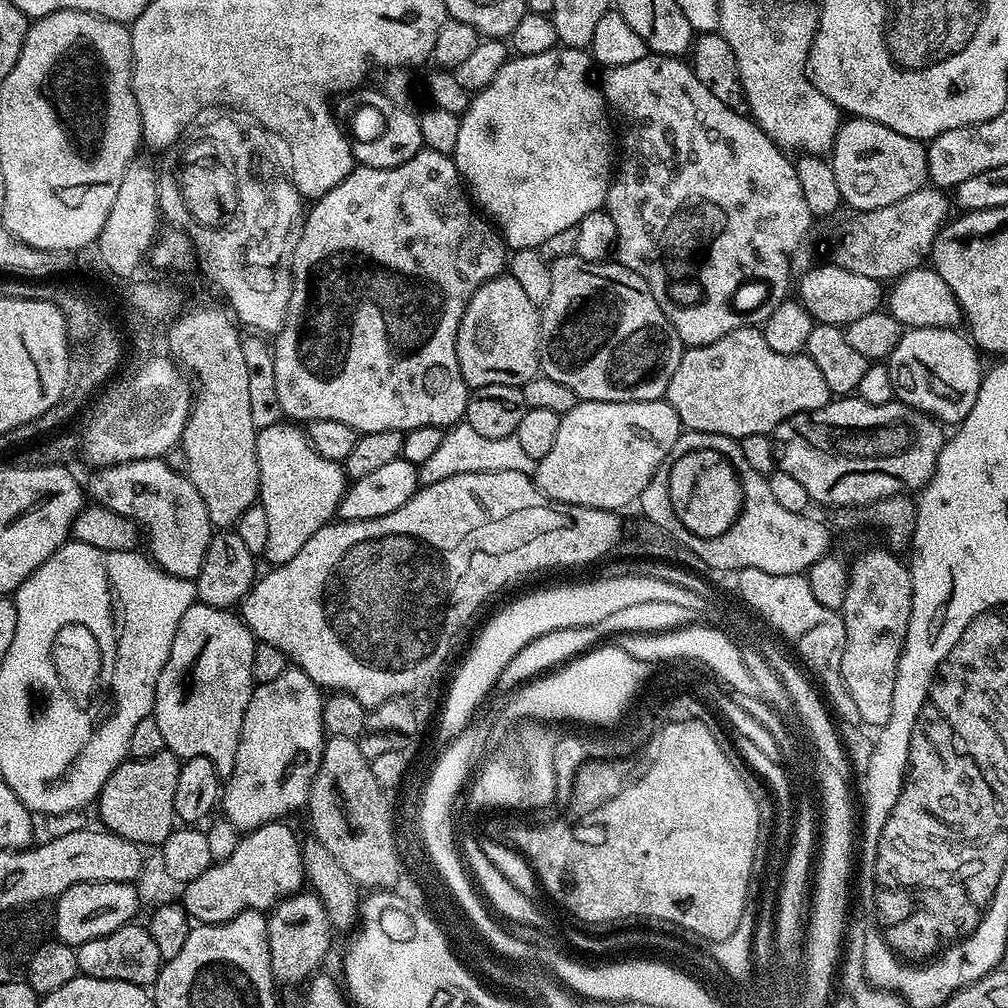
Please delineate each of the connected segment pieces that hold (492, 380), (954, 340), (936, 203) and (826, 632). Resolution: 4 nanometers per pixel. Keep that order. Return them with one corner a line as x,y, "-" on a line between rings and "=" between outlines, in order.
507,274
495,276
480,285
477,292
473,292
468,305
464,307
456,335
458,366
469,389
495,384
519,388
537,376
540,372
540,313
538,305
526,298
522,286
518,286
518,282
514,282
514,278
=
908,328
901,335
898,346
894,346
892,355
886,361
893,397
901,404
909,404
927,416
933,416
944,426
949,426
948,424
958,426
964,421
966,414
970,414
978,398
982,379
981,353
967,335
959,336
958,333
956,328
=
925,186
917,190
914,194
910,194
906,198
902,198
902,202
894,202
894,206
882,206
878,210
873,212
861,212
853,215
853,220
849,222
844,228
844,233
836,240
836,245
832,248
832,256
830,256
831,263
837,264
839,268
845,268
851,272
857,272
858,274
866,274
866,278
874,278
881,282
892,282
895,281
896,277
904,276
910,270
921,267
929,259
932,243
936,241
936,235
940,233
941,228
944,227
946,221
949,219
950,213
948,213
948,204
950,208
950,200
948,200
943,191
935,186
=
753,568
740,570
743,576
736,583
741,585
744,595
756,605
756,608
760,608
773,624
784,629
792,640
796,640
797,647
801,647
808,662
820,671
821,679
828,686
840,713
848,720
859,716
858,706
854,706
854,698
850,698
850,690
846,690
842,682
842,654
846,650
846,626
843,615
837,609
822,606
822,602
814,598
814,590
810,590
807,575
766,574
766,570

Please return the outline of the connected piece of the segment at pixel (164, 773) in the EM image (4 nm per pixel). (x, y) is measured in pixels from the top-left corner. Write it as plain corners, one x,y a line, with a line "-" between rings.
170,751
159,752
151,758
124,761
110,774
98,797
100,820
107,831
132,841
137,846
163,844
174,827
174,790
178,787
181,757

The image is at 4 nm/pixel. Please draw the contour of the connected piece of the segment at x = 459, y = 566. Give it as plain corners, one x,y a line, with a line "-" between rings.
502,470
501,472
467,472
446,478
442,482
423,485
408,501
398,510
394,510
385,516
370,518
369,520
346,520
343,522
330,522
290,562
275,565
271,570
259,577
252,585
247,596
242,601
242,619
252,631
257,641
270,646
278,646
285,656
300,671
305,672
315,684
324,690
349,692
365,709
377,708
379,704
385,704
388,700
408,698
411,692
424,688
435,676
441,675
440,659
444,657
444,648
448,648
448,636
456,632
460,620
465,620
468,612
480,604
480,600
493,599
499,588
507,586
511,580
519,576
528,576
539,568
552,568
548,570
560,570
556,568
572,568
575,564
592,564
600,560
616,543
625,535
624,524
619,520
616,512
607,512
601,508
587,508
577,504
559,504
556,500
550,500
536,486
536,481
529,473
515,472
514,470

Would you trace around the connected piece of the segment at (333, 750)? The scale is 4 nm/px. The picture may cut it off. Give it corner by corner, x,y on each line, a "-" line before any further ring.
329,737
306,805
313,837
322,842
359,887
368,887
368,890
393,883
398,870
390,838
388,808
370,772
364,770
369,762
356,740

